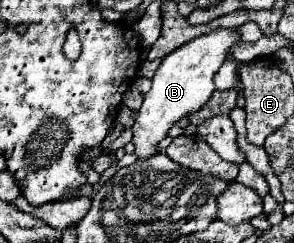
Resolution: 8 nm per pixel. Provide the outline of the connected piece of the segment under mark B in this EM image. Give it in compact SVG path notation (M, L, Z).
M219 28L219 30L213 30L205 36L199 36L191 42L187 42L185 46L177 48L167 58L163 58L163 62L155 70L153 86L145 94L143 106L137 112L137 120L133 124L133 144L135 144L137 160L147 160L149 156L157 154L159 142L167 136L169 128L175 122L179 122L181 118L203 108L203 104L207 104L207 100L211 98L211 94L215 90L213 76L217 74L217 70L225 62L227 50L237 40L239 40L237 30Z

